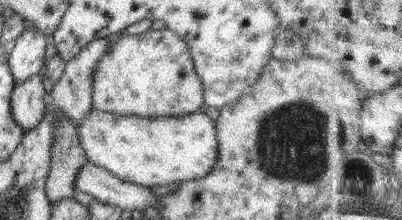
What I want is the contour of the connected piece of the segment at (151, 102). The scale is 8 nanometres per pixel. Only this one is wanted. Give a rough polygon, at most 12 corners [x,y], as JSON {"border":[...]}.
{"border":[[170,29],[109,42],[93,108],[183,116],[204,104],[188,44]]}

